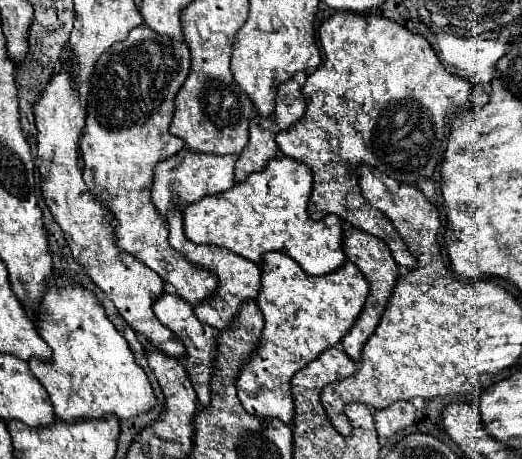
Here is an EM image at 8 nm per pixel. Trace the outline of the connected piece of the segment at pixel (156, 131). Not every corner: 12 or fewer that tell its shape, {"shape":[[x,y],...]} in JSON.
{"shape":[[149,26],[97,60],[79,148],[115,246],[199,306],[219,282],[151,202],[187,44]]}

